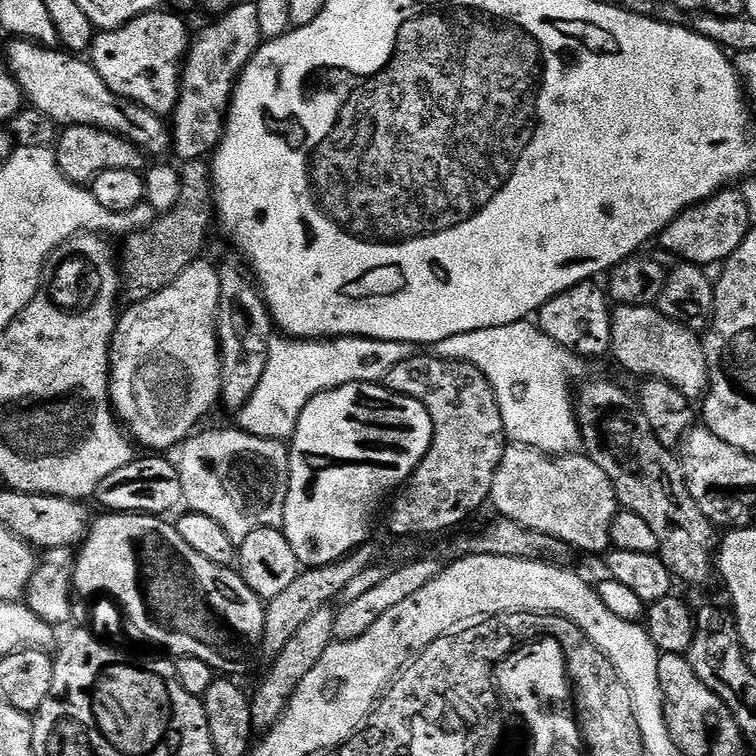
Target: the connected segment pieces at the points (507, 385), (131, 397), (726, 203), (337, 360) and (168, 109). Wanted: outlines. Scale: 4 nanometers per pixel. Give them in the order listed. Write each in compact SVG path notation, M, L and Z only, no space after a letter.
M519 320L517 324L454 334L454 338L434 345L434 352L444 360L465 360L486 374L502 410L505 437L512 444L525 444L549 456L565 457L581 451L572 380L581 379L585 361L558 346L535 323Z
M197 258L192 261L190 266L186 266L186 270L182 270L182 274L178 274L178 278L174 278L174 282L170 282L170 286L166 286L166 290L162 290L158 294L154 294L150 298L146 298L141 304L133 304L125 307L119 313L116 321L116 329L112 335L112 349L110 350L110 366L112 373L108 376L108 399L112 402L112 411L116 413L116 419L126 429L129 437L141 449L144 450L164 450L160 448L172 448L177 446L192 436L197 431L196 423L211 410L220 400L220 383L222 382L222 366L220 365L220 343L216 337L216 315L218 314L218 298L220 297L220 269L214 263L211 264L208 258Z
M721 189L710 199L680 212L660 233L659 247L685 263L703 268L716 266L727 260L752 227L744 195L739 189L734 189Z
M274 336L268 343L268 356L262 378L255 387L251 398L239 409L237 425L239 429L256 437L285 441L291 439L296 432L298 418L318 393L348 384L370 384L383 381L384 376L398 362L413 355L413 345L402 342L386 342L385 340L367 340L361 336L341 336L323 340L303 340L285 336Z
M164 11L147 12L109 32L97 31L92 38L90 63L114 95L141 104L161 118L168 118L178 102L180 74L190 43L190 31L183 18L175 16L180 14Z

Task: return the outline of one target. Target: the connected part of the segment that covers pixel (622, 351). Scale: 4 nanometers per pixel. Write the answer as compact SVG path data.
M646 306L613 307L610 326L611 359L616 359L636 378L670 382L674 390L682 390L689 398L700 398L708 391L708 367L704 354L704 341L686 326L666 318L660 309Z

